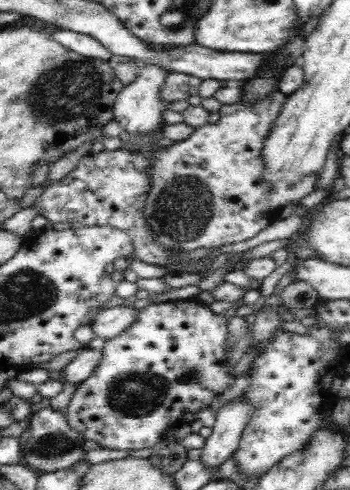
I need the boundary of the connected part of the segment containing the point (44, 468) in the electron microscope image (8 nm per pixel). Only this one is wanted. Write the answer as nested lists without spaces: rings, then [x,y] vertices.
[[[50,406],[44,407],[35,412],[29,422],[30,432],[20,444],[22,461],[19,464],[36,473],[45,473],[70,468],[75,462],[84,459],[87,453],[82,448],[82,444],[86,441],[84,440],[85,436],[70,428],[64,413],[54,411]]]

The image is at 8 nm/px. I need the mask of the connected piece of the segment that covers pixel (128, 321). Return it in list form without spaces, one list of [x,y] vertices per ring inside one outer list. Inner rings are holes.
[[[126,304],[114,306],[114,308],[100,311],[91,328],[96,337],[112,340],[130,325],[136,323],[139,312],[140,310],[134,309],[133,306],[126,306]]]

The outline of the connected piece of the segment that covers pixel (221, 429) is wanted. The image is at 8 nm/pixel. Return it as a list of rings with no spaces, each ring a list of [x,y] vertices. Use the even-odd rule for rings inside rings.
[[[243,395],[216,408],[212,434],[204,439],[205,444],[200,456],[200,461],[205,468],[219,468],[234,454],[254,409],[253,402],[243,398]]]

